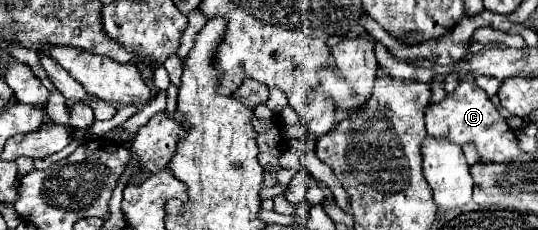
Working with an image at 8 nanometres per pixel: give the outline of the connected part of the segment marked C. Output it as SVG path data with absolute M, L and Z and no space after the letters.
M472 81L458 83L456 91L452 95L446 95L446 99L442 103L430 105L430 109L426 111L426 131L428 131L428 135L432 135L436 139L446 137L452 143L458 143L460 147L472 143L478 149L478 155L482 161L502 163L502 161L512 161L512 159L516 159L516 155L522 153L514 131L508 127L504 117L496 111L496 107L488 99L486 91L480 89Z

